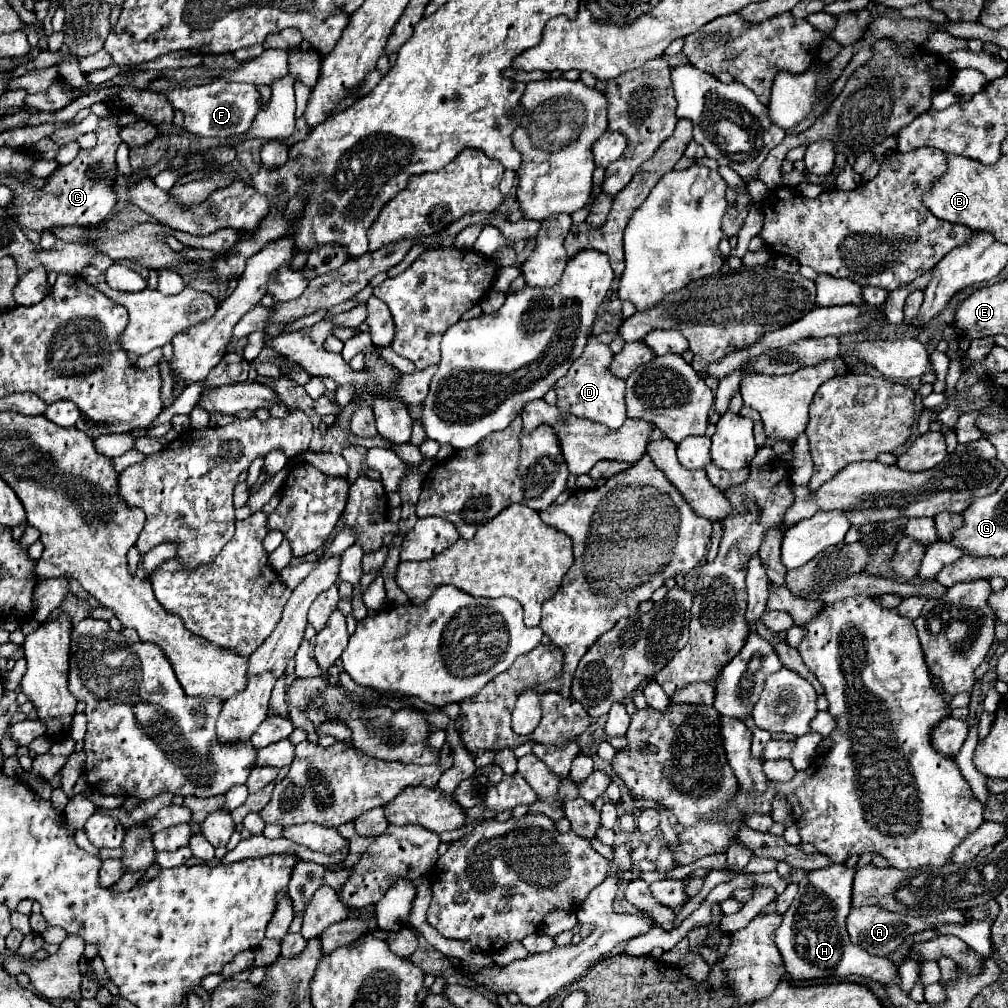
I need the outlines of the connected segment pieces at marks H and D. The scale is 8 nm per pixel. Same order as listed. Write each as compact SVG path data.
M843 864L837 866L827 866L819 870L811 870L805 874L805 878L799 882L799 892L791 904L791 908L783 914L783 922L775 932L777 948L781 952L783 964L791 980L827 980L827 982L839 982L847 976L863 976L871 978L881 984L897 982L899 984L899 968L887 960L887 958L877 958L871 954L865 954L865 950L857 948L851 944L849 934L845 930L845 918L851 910L851 884L853 884L853 874L855 868L845 868Z
M589 334L583 354L571 364L569 372L555 384L557 408L581 418L595 420L609 428L621 428L625 422L625 380L609 372L611 360L611 348L607 344L601 344L593 334Z

